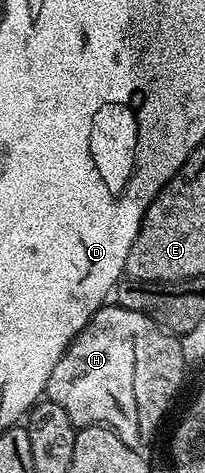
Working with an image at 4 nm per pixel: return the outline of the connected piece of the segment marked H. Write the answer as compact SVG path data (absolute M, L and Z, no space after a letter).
M107 302L96 310L96 314L92 314L92 318L66 347L60 362L56 362L52 370L52 378L48 378L45 395L56 402L56 406L60 406L60 410L64 410L78 428L103 424L105 428L111 428L129 448L141 449L142 443L157 430L162 415L169 410L182 384L182 368L181 346L171 333L136 310L124 310L119 304Z

